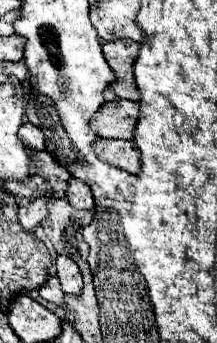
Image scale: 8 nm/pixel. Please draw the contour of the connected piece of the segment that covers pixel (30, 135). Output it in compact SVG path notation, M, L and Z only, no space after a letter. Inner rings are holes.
M24 123L20 127L20 139L22 139L22 143L24 143L26 149L44 151L44 133L42 133L42 129L38 129L32 123Z

